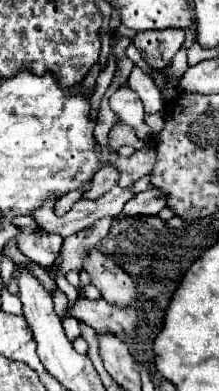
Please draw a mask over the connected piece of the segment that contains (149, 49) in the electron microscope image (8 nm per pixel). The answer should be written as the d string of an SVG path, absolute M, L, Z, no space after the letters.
M167 29L167 31L139 31L133 39L133 45L141 49L143 59L151 67L167 67L173 55L181 49L185 41L185 31Z

